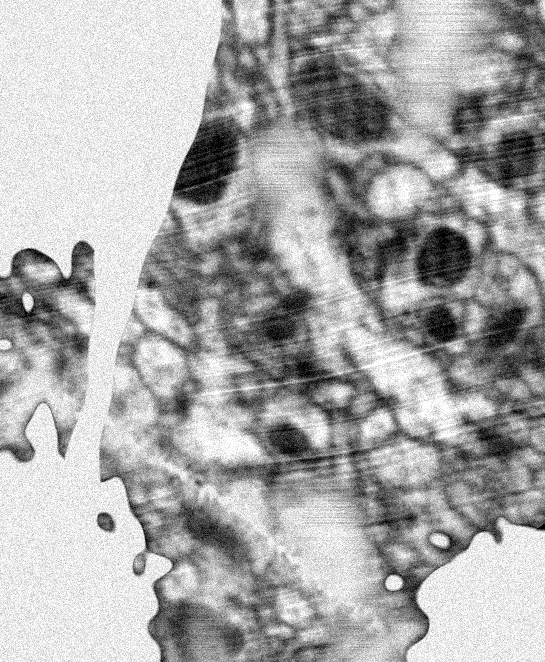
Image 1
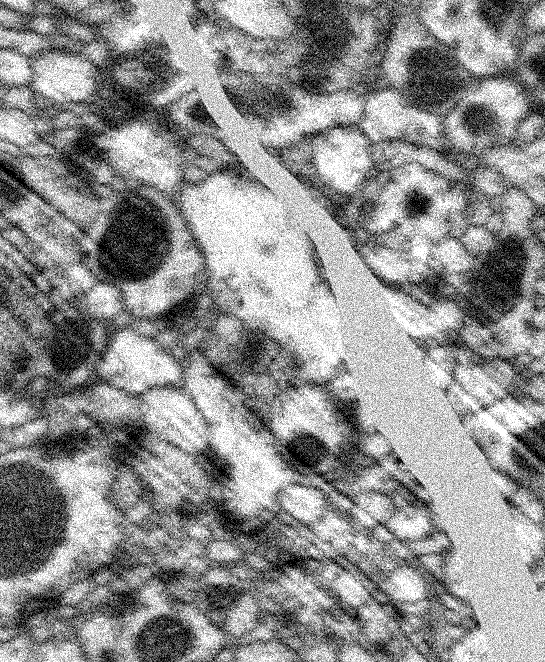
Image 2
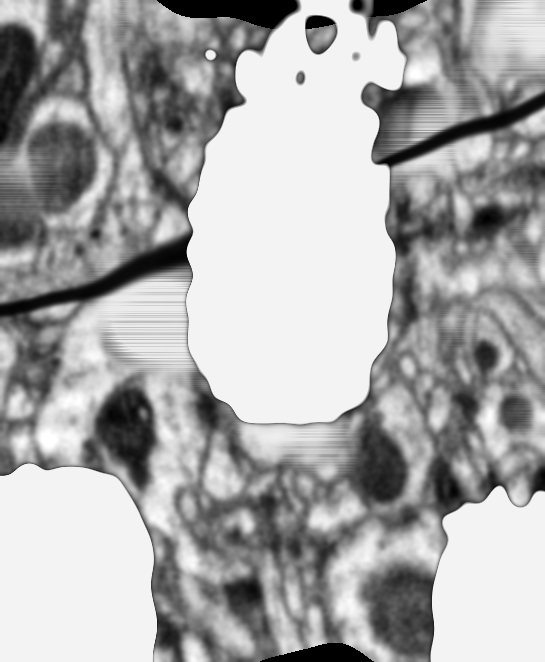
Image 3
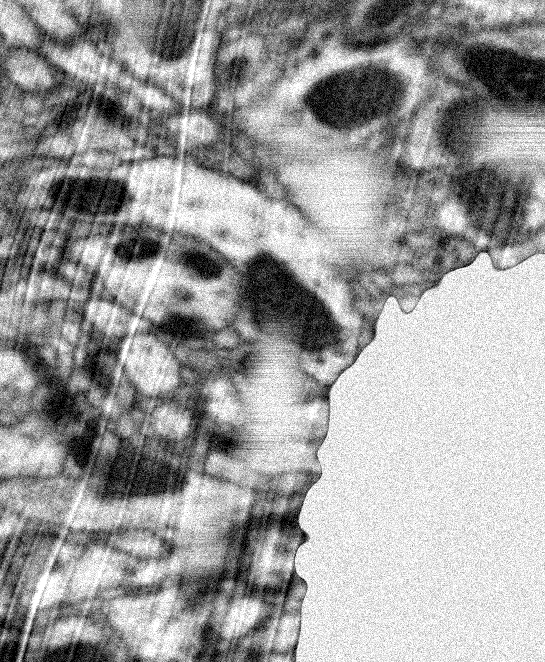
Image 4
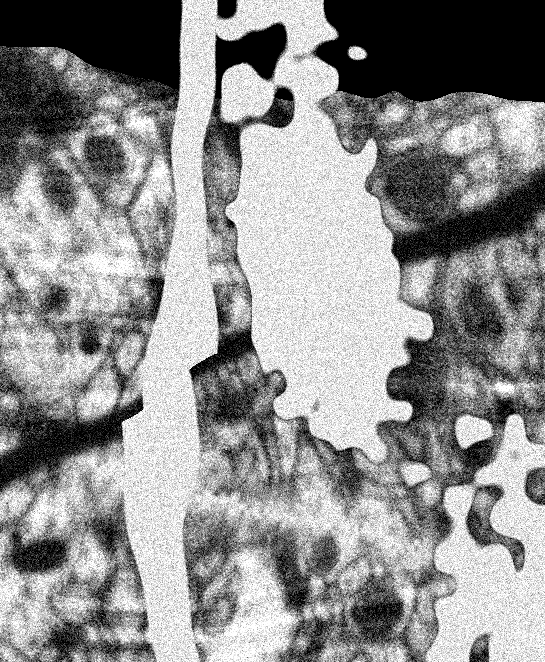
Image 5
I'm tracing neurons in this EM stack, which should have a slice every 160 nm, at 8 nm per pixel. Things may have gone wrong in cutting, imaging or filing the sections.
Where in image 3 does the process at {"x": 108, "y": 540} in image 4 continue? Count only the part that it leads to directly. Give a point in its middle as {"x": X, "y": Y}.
{"x": 439, "y": 413}

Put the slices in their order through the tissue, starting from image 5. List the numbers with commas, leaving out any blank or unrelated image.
5, 1, 2, 3, 4

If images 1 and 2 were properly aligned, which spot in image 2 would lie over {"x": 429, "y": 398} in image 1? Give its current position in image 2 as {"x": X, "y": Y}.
{"x": 473, "y": 321}

